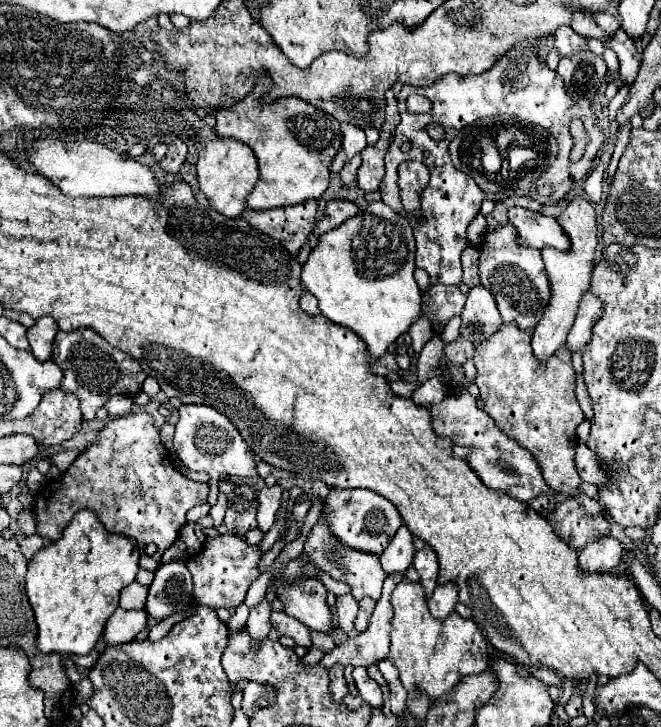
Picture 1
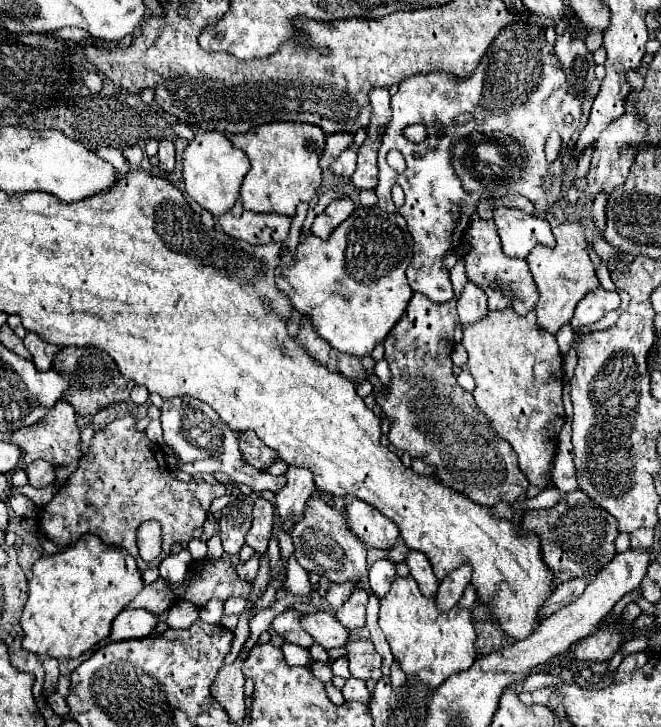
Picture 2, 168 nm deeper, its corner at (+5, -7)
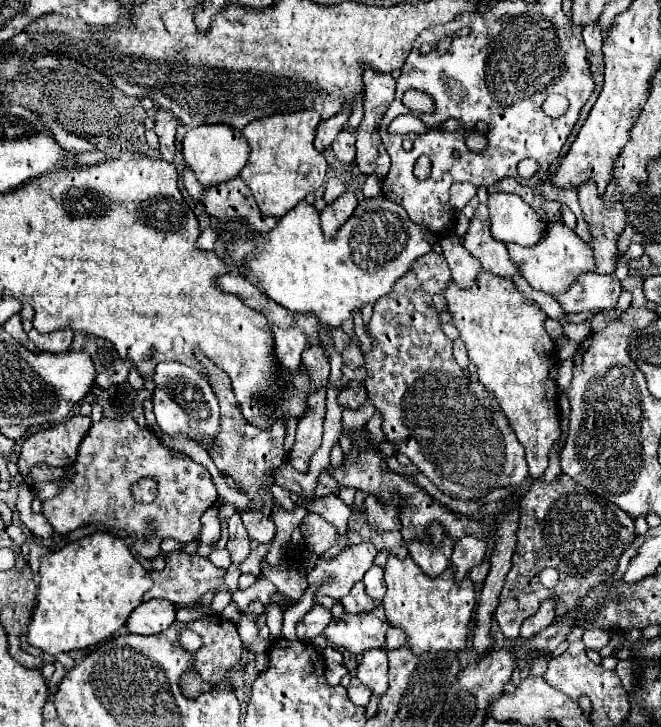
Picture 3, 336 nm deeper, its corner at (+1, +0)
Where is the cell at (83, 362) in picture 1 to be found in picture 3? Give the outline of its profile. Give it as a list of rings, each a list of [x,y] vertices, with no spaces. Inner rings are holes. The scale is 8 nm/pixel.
[[[75,334],[73,344],[71,344],[69,350],[85,350],[91,356],[91,360],[95,364],[95,370],[97,370],[95,384],[103,390],[127,382],[129,370],[133,368],[131,362],[123,362],[119,358],[117,350],[113,348],[113,344],[103,340],[103,338]]]

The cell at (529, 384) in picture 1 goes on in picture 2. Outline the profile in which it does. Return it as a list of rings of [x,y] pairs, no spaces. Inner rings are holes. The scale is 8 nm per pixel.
[[[511,307],[501,311],[487,311],[487,315],[475,323],[463,325],[461,345],[469,353],[469,373],[475,379],[473,397],[477,407],[487,415],[495,433],[513,445],[513,451],[519,459],[519,469],[527,481],[535,487],[551,487],[551,477],[545,477],[545,469],[551,465],[557,453],[557,437],[565,421],[561,387],[563,387],[563,357],[555,335],[539,329],[535,309],[527,315],[517,315]]]

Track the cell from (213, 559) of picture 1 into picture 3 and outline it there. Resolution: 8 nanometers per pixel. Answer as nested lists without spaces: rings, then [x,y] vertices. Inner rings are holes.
[[[171,552],[167,554],[167,566],[161,572],[151,572],[153,588],[143,596],[145,600],[151,598],[165,598],[175,606],[195,606],[197,598],[201,598],[207,592],[217,592],[223,588],[225,570],[217,568],[209,562],[209,558],[203,558],[199,554],[183,554],[183,552]]]

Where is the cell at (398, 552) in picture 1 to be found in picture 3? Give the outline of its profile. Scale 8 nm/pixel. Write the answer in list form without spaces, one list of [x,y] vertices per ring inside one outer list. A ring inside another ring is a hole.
[[[371,566],[371,570],[365,574],[363,578],[365,582],[365,588],[367,588],[367,594],[377,602],[381,604],[383,596],[385,596],[385,584],[383,584],[383,568],[381,566]]]

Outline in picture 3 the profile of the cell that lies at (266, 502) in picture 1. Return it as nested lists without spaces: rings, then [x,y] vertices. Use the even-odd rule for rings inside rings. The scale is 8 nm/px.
[[[259,510],[243,512],[241,520],[247,528],[249,538],[259,544],[267,544],[275,536],[275,524],[273,524],[271,516],[263,516],[263,512],[259,512]]]

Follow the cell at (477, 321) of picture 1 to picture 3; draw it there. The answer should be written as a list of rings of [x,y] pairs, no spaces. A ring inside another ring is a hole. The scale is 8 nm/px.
[[[455,234],[443,236],[441,242],[443,246],[443,256],[453,272],[453,282],[459,288],[471,288],[477,284],[479,272],[483,270],[481,264],[459,244],[459,238]]]

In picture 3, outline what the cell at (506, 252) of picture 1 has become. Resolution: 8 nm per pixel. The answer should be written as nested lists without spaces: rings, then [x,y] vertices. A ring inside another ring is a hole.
[[[479,204],[465,234],[465,248],[481,262],[485,272],[501,278],[519,276],[519,268],[515,268],[511,256],[507,256],[507,246],[491,236],[489,226],[489,210],[485,204]]]

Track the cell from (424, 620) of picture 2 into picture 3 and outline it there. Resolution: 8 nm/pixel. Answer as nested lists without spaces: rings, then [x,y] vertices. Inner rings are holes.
[[[391,556],[385,564],[385,584],[387,594],[381,602],[387,622],[393,628],[399,628],[407,636],[407,644],[415,654],[423,652],[453,652],[461,654],[467,648],[471,616],[477,604],[475,586],[465,576],[461,582],[453,580],[453,568],[447,568],[437,578],[429,578],[421,568],[407,556],[399,560]]]

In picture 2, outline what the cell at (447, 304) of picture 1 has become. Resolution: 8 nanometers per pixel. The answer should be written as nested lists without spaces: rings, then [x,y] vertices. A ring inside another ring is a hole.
[[[413,293],[403,317],[383,341],[391,381],[385,393],[373,391],[377,405],[391,421],[389,441],[413,459],[435,467],[435,479],[473,503],[491,507],[497,501],[513,503],[529,487],[517,467],[513,447],[491,431],[489,419],[477,409],[475,399],[453,375],[451,351],[457,321],[455,299],[433,303],[423,293]]]

